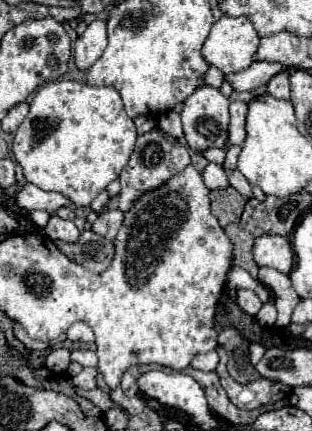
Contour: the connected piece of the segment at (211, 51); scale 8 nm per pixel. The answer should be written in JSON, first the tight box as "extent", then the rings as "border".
{"extent":[203,17,259,73],"border":[[[221,17],[203,43],[203,59],[221,73],[241,71],[253,63],[259,45],[257,31],[245,17]]]}

